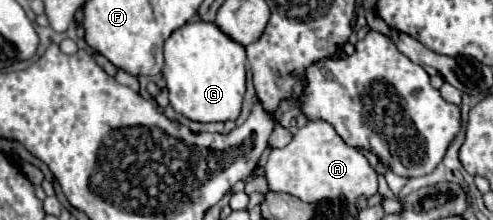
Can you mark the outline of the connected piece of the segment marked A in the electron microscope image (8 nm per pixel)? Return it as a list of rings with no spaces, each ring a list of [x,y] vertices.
[[[306,122],[290,144],[274,148],[266,162],[266,180],[272,192],[286,192],[304,202],[318,202],[324,198],[344,196],[354,202],[358,196],[370,198],[378,192],[376,172],[368,160],[356,150],[346,146],[334,128],[326,122]]]

